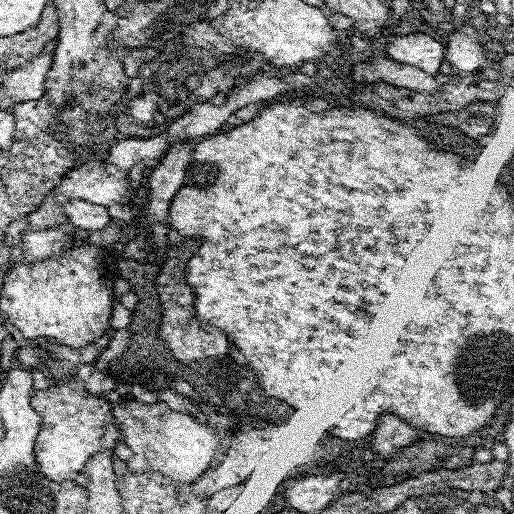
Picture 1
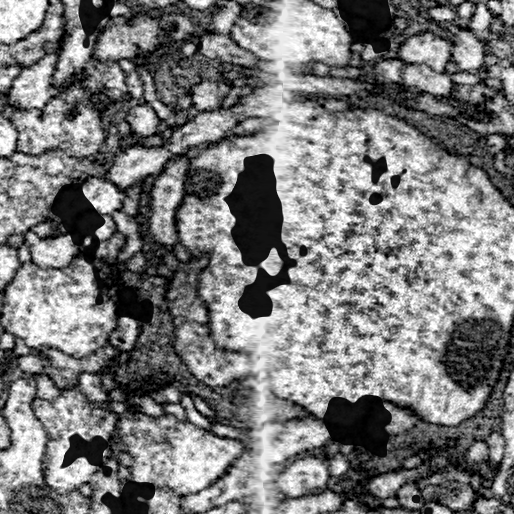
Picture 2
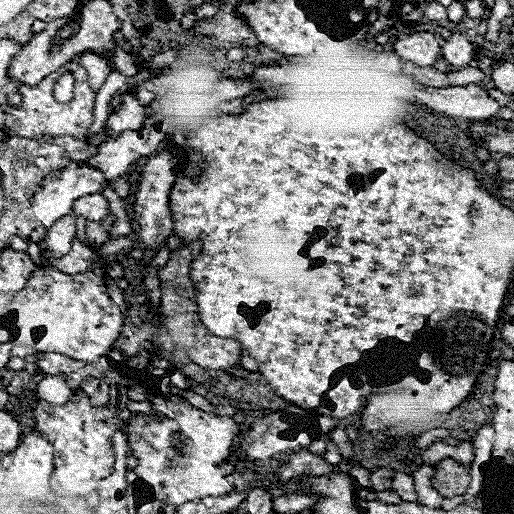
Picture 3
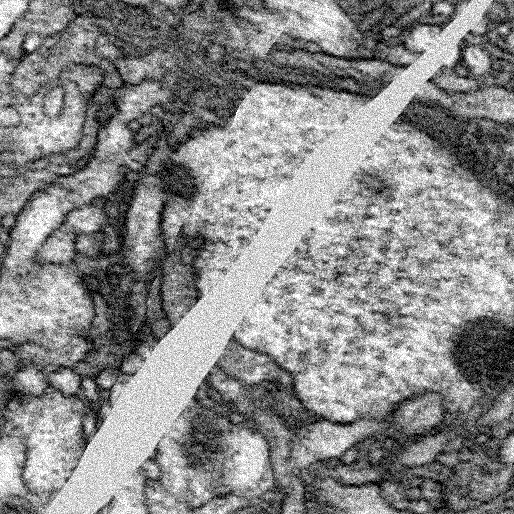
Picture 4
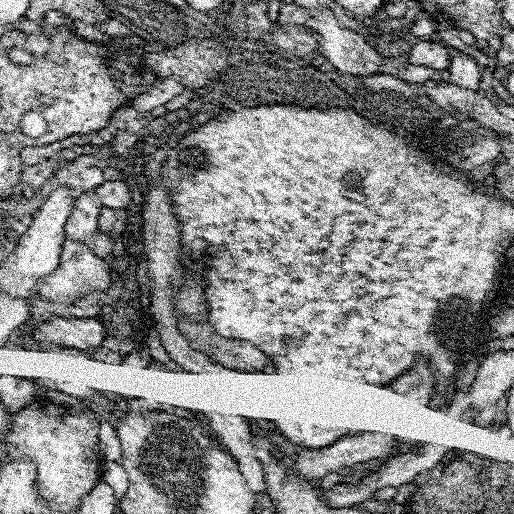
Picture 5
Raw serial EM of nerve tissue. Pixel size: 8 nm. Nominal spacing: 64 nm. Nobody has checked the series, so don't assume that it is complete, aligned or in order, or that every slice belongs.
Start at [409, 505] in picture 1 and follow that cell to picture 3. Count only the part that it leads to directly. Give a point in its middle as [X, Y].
[403, 483]

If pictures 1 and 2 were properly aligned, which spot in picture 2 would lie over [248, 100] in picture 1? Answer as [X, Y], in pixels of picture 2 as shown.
[258, 112]

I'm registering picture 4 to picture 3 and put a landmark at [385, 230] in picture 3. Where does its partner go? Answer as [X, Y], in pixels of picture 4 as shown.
[412, 239]

